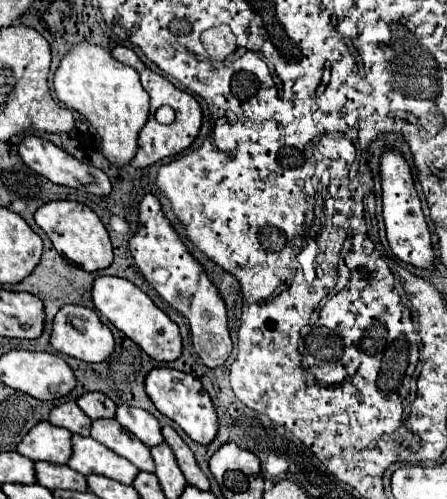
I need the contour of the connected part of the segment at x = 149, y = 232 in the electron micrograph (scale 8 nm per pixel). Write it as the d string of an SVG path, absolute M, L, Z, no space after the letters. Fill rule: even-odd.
M148 193L140 203L138 233L130 239L130 251L142 275L146 277L146 281L160 293L162 299L166 299L174 309L178 309L188 319L194 349L204 361L204 365L208 367L224 365L224 361L232 353L232 341L230 341L228 319L226 319L226 303L220 297L214 283L208 279L204 267L188 253L180 235L174 231L174 227L166 219L158 197L152 193ZM158 267L170 273L166 283L156 283L152 279L152 271Z

